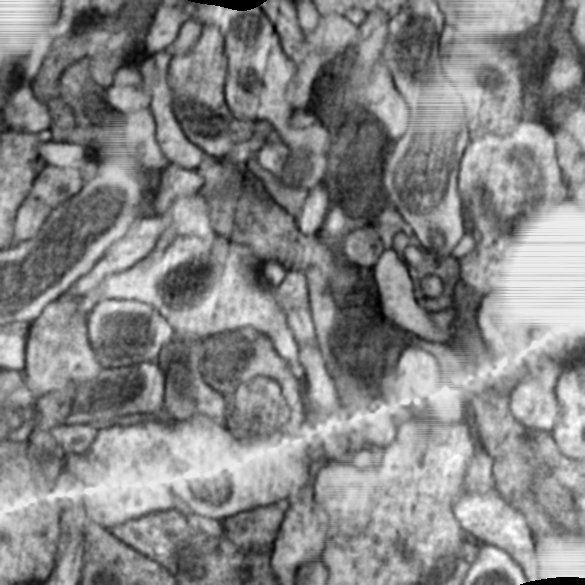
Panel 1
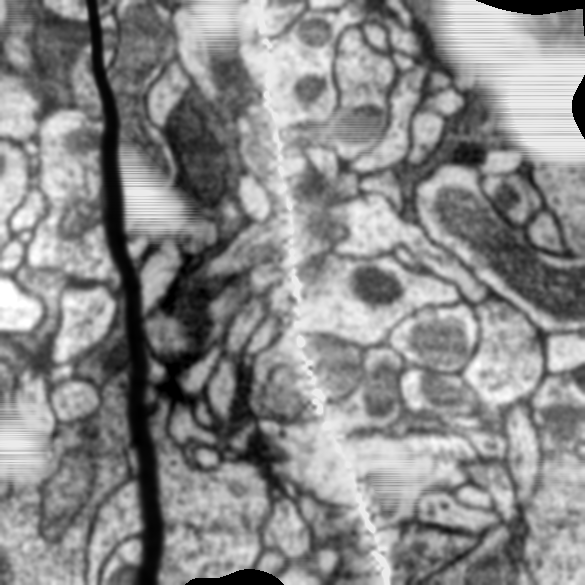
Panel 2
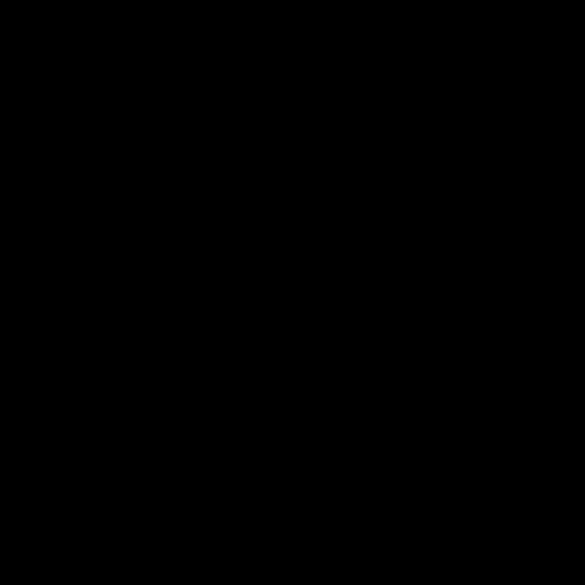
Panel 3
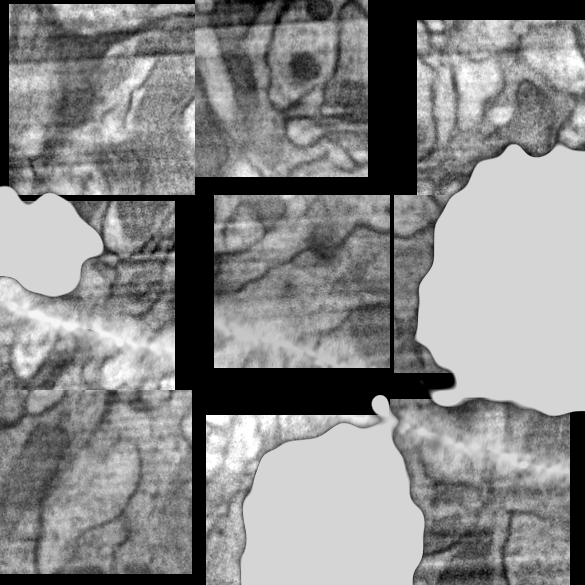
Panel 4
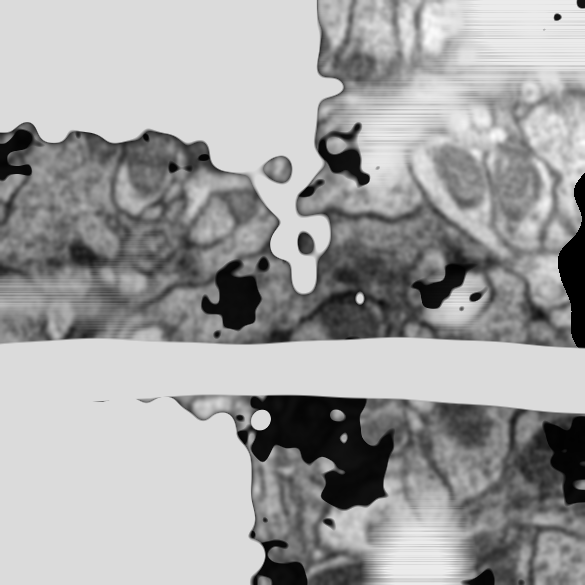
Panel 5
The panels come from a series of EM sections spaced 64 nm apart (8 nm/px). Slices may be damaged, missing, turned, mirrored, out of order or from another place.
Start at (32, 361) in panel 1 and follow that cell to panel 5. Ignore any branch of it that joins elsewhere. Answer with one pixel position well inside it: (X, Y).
(468, 436)

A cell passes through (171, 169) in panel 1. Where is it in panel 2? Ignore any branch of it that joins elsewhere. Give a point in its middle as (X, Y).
(387, 183)

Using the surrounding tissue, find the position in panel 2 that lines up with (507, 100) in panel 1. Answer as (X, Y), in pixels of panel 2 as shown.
(83, 88)

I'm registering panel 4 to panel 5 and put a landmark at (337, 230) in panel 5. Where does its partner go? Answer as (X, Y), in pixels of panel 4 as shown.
(366, 245)

